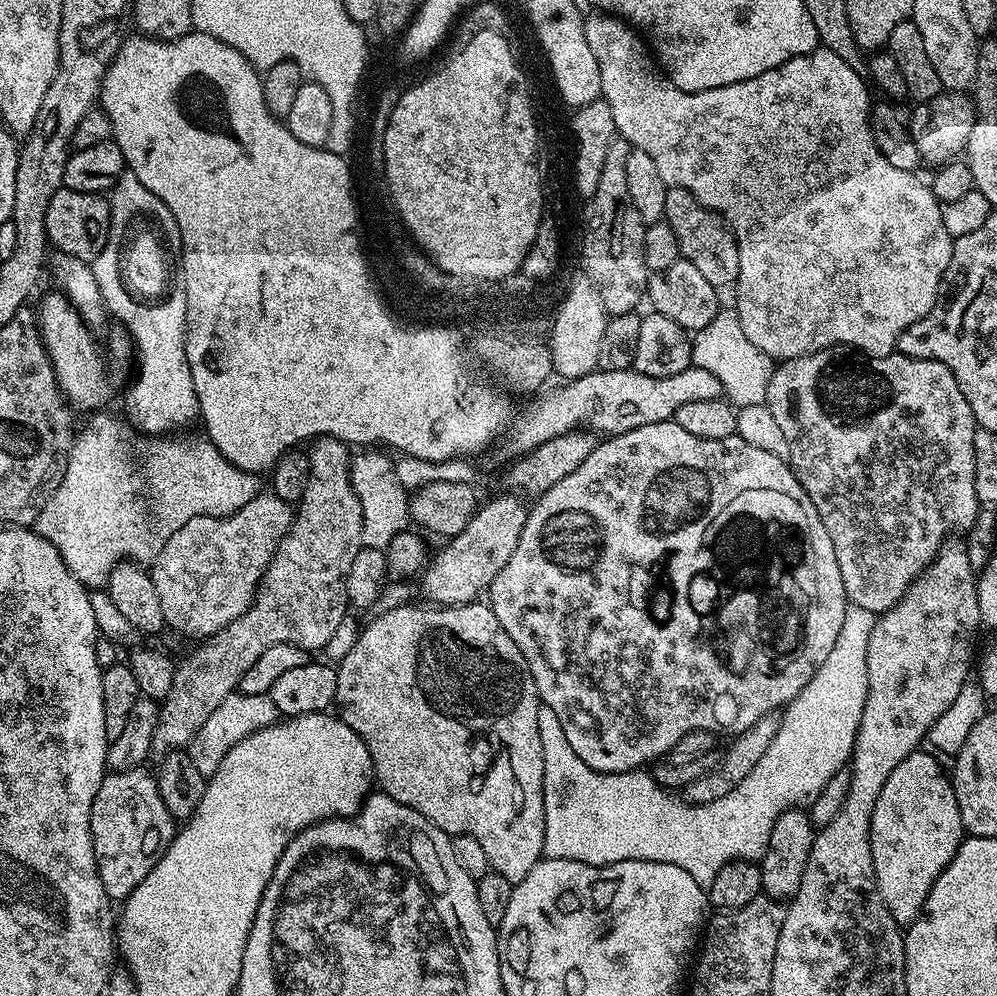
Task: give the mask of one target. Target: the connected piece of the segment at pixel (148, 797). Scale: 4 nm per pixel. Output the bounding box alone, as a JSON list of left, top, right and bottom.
[90,766,178,902]

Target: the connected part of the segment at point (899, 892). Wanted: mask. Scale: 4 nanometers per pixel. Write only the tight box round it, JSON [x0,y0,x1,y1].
[870,751,966,926]

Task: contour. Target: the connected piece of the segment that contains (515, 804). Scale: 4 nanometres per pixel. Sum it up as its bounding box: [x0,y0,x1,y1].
[335,603,544,886]

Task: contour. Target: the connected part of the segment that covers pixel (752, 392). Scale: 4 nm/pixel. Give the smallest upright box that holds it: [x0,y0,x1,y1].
[692,310,774,408]

